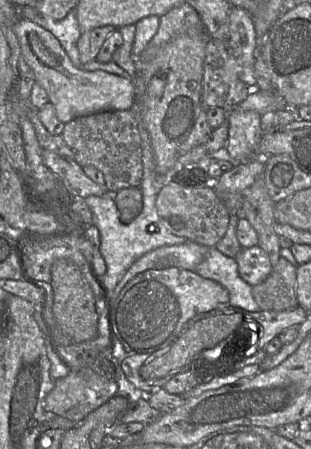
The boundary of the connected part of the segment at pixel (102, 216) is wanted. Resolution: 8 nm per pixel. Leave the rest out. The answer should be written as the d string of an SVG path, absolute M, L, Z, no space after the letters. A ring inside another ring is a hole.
M135 101L130 110L137 121L141 137L143 176L140 190L143 196L142 212L131 223L125 225L120 221L119 211L113 198L113 194L106 193L101 196L91 195L84 198L86 204L94 215L93 225L95 225L99 230L101 241L100 251L107 266L107 271L105 275L103 275L103 280L110 295L112 295L116 285L122 279L126 271L141 256L163 246L178 245L188 241L184 237L173 235L167 231L157 213L157 195L162 187L169 183L169 177L168 175L161 175L156 171L154 152L150 136L140 119L139 103ZM151 224L155 224L157 226L157 230L153 233L148 231L148 227Z

